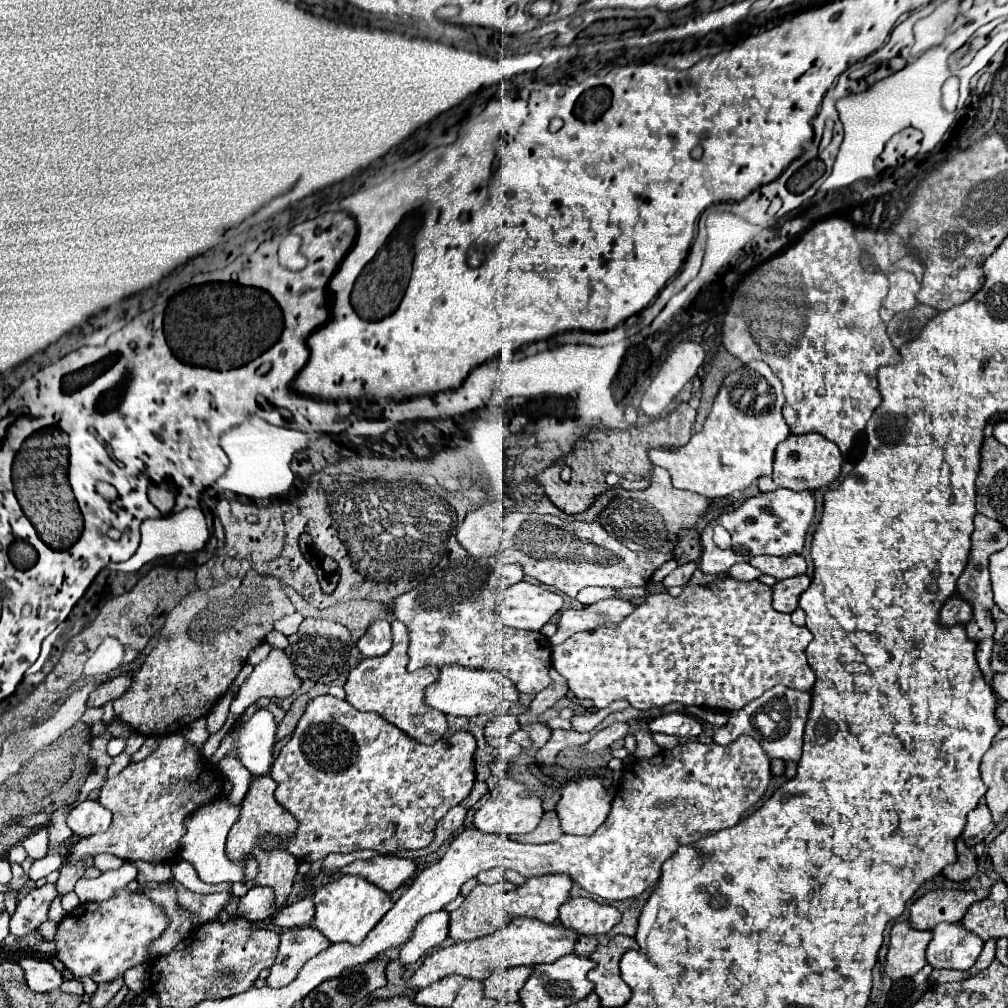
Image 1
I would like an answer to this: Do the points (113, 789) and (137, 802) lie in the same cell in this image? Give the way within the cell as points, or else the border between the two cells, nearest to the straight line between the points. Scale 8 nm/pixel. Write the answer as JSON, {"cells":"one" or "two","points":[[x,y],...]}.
{"cells":"one","points":[[124,795]]}

